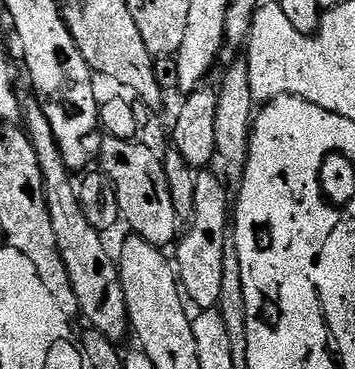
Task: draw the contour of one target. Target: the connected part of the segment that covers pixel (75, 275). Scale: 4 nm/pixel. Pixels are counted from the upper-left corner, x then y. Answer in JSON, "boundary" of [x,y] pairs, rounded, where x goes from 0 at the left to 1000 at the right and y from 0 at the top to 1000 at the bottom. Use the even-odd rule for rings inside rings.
{"boundary":[[[87,255],[70,257],[59,268],[56,298],[62,306],[62,344],[79,360],[85,385],[96,396],[96,417],[107,423],[107,450],[118,461],[124,523],[130,526],[130,547],[141,569],[141,612],[152,612],[152,634],[163,656],[169,696],[180,718],[192,724],[192,751],[203,767],[208,797],[225,821],[225,856],[234,864],[248,864],[259,875],[251,881],[268,897],[285,900],[304,921],[338,927],[349,908],[363,908],[366,881],[361,875],[355,808],[344,786],[338,729],[330,707],[321,702],[318,686],[299,678],[282,626],[259,618],[254,602],[242,602],[242,580],[225,556],[225,526],[208,488],[203,499],[206,469],[186,450],[186,439],[175,428],[175,412],[163,407],[163,385],[152,374],[152,352],[141,352],[141,328],[130,322],[130,309],[118,309],[99,260]]]}

